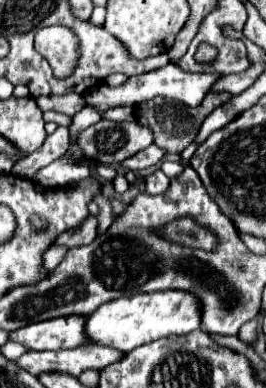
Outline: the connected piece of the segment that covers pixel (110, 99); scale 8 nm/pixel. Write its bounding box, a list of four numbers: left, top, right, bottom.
[84,63,222,111]

